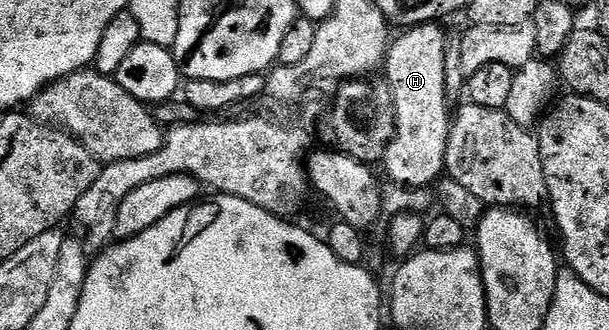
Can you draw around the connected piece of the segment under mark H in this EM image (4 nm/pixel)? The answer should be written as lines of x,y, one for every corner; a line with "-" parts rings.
427,23
425,25
416,25
407,28
405,31
393,38
390,42
390,48
386,50
386,60
384,62
384,80
390,84
390,90
392,91
392,99
394,100
394,138
388,143
386,148
386,154
382,156
381,164
386,165
386,173
391,177
393,184
398,187
405,187
407,189
426,189
430,187
430,184
437,179
438,176
443,176
446,167
446,152
448,151
448,135
450,134
450,126
452,124
452,105
448,100
448,94
446,91
446,46
448,44
448,38
446,33
441,29
441,24

